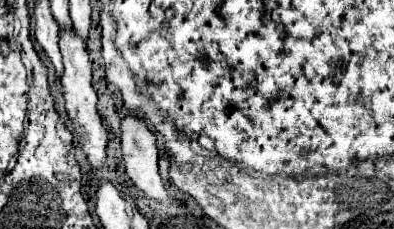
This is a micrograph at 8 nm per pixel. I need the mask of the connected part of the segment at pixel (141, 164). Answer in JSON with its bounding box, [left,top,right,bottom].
[121,114,171,204]

